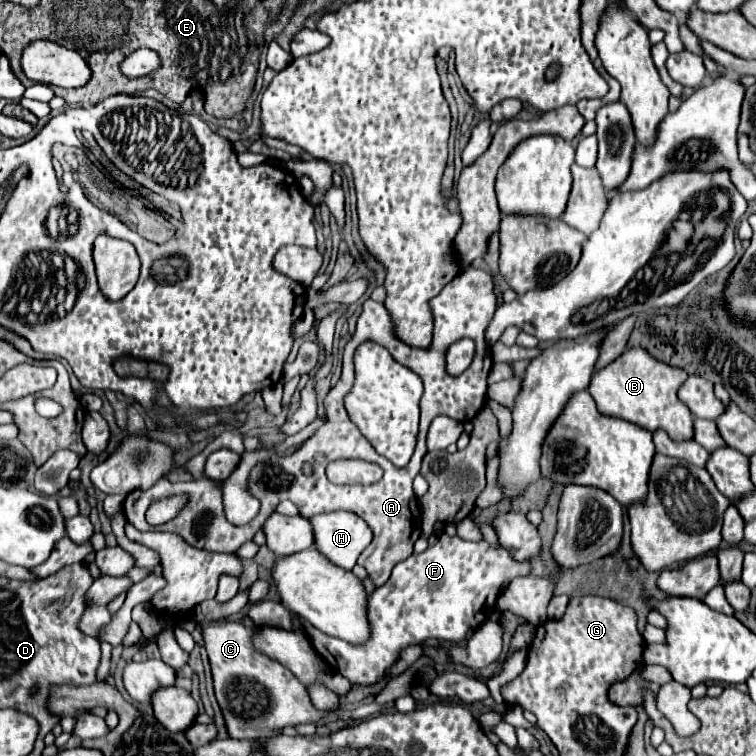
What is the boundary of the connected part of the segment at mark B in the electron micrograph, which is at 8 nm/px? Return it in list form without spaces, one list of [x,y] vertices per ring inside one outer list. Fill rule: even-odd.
[[[633,347],[593,375],[589,393],[595,399],[599,413],[603,415],[627,419],[629,423],[635,423],[651,433],[663,429],[673,441],[691,441],[693,415],[677,397],[683,381],[687,381],[687,373],[683,369],[655,361],[645,349]]]

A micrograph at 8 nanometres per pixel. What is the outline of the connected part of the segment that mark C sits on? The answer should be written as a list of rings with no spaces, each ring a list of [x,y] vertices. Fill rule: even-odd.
[[[239,621],[209,623],[203,629],[215,695],[229,735],[235,739],[261,739],[277,735],[277,729],[285,725],[317,723],[325,713],[313,709],[309,693],[301,681],[279,661],[273,661],[251,647],[251,635],[255,631],[257,627],[247,629]]]

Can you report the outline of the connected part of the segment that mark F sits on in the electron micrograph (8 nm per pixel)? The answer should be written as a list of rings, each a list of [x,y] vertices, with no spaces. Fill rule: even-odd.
[[[439,537],[433,547],[427,547],[419,555],[395,565],[389,581],[369,595],[369,621],[371,639],[363,645],[351,645],[347,641],[325,635],[307,621],[305,633],[311,639],[321,659],[335,671],[357,685],[375,685],[387,677],[395,659],[409,645],[419,645],[425,639],[447,639],[461,643],[471,631],[475,631],[495,609],[499,587],[503,581],[529,575],[529,563],[511,561],[511,555],[503,547],[493,547],[487,541],[465,541],[461,537]]]

